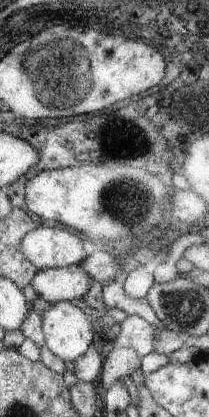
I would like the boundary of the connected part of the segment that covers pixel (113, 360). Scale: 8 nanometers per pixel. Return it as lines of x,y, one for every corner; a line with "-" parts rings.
131,347
112,349
101,366
99,383
104,391
107,391
115,381
122,379
124,375
130,375
139,367
140,357

